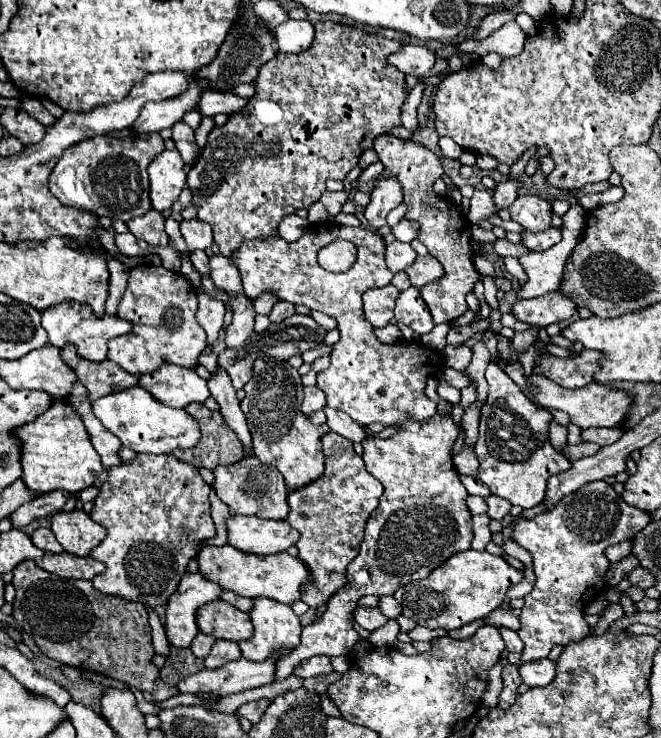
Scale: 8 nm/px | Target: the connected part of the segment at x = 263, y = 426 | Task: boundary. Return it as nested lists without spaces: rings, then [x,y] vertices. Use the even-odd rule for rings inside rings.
[[[257,361],[253,369],[253,381],[249,381],[245,389],[245,399],[241,401],[241,409],[247,417],[247,425],[253,437],[253,451],[259,461],[265,465],[273,465],[283,477],[289,491],[301,489],[321,477],[323,473],[323,453],[321,453],[321,437],[331,429],[327,424],[313,425],[301,413],[301,397],[303,385],[301,375],[291,365],[281,365],[283,361]]]

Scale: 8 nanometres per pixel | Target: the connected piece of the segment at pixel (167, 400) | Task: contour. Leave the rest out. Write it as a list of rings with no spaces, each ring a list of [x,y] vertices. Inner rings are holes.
[[[163,365],[153,373],[141,375],[139,385],[147,389],[153,399],[177,409],[183,409],[193,401],[203,403],[207,397],[211,397],[207,381],[203,381],[193,369],[175,365]]]

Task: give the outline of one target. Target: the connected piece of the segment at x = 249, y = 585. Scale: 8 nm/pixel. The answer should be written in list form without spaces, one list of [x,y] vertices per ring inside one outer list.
[[[207,545],[197,555],[199,573],[207,579],[217,583],[223,591],[233,591],[241,597],[269,597],[281,603],[291,605],[293,601],[301,599],[301,585],[309,581],[309,571],[305,563],[289,553],[275,553],[275,555],[251,555],[243,553],[231,545],[213,547]]]

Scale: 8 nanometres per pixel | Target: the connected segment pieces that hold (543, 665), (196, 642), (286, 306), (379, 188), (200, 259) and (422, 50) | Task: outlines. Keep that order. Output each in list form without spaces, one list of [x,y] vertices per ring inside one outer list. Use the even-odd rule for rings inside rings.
[[[539,659],[539,661],[531,661],[531,663],[521,663],[519,665],[519,677],[521,683],[525,683],[527,687],[545,687],[553,681],[555,677],[555,661]]]
[[[197,633],[195,639],[193,639],[193,645],[191,645],[191,651],[193,651],[195,657],[205,657],[209,653],[209,649],[211,649],[213,643],[215,643],[213,637],[203,635],[203,633]]]
[[[277,301],[275,307],[273,307],[273,311],[271,311],[271,315],[269,315],[269,319],[271,319],[271,321],[283,321],[283,319],[291,317],[293,313],[295,313],[295,305],[293,305],[293,303]]]
[[[385,177],[375,183],[371,193],[371,203],[365,207],[365,219],[371,225],[385,225],[385,217],[403,201],[401,183],[395,177]]]
[[[193,251],[189,257],[191,257],[193,267],[195,267],[199,273],[203,273],[203,275],[209,273],[209,257],[205,255],[205,251]]]
[[[403,45],[397,53],[389,55],[389,65],[405,75],[423,77],[435,63],[435,53],[423,45]]]

